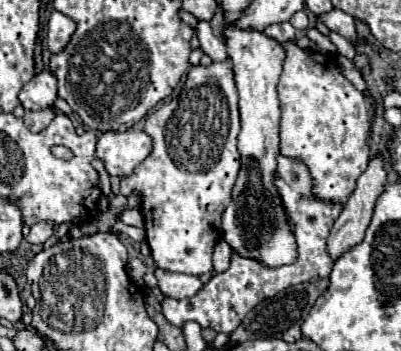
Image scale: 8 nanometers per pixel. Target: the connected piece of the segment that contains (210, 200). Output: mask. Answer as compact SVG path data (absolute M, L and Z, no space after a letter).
M227 59L223 63L211 63L209 67L191 67L179 97L159 105L145 119L145 133L153 141L153 151L137 171L133 171L133 175L121 179L121 193L125 197L133 191L139 193L151 257L161 269L191 275L213 271L211 255L213 245L221 239L221 215L229 205L233 183L237 181L241 167L241 155L237 151L237 135L241 131L237 101L233 65L231 59Z

